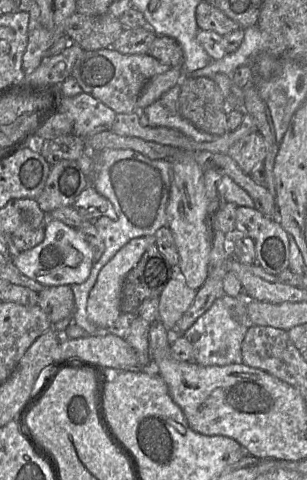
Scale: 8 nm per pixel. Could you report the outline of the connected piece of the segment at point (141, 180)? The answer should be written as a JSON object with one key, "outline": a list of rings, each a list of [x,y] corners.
{"outline":[[[104,149],[100,153],[101,169],[91,185],[109,201],[106,212],[94,223],[95,228],[104,242],[105,249],[99,261],[93,264],[86,281],[70,286],[74,294],[75,305],[72,320],[85,330],[86,335],[108,334],[107,329],[98,328],[88,319],[86,311],[88,295],[96,283],[100,270],[130,240],[139,237],[154,236],[158,229],[167,227],[166,206],[169,199],[171,183],[171,164],[166,159],[152,160],[131,149]]]}

